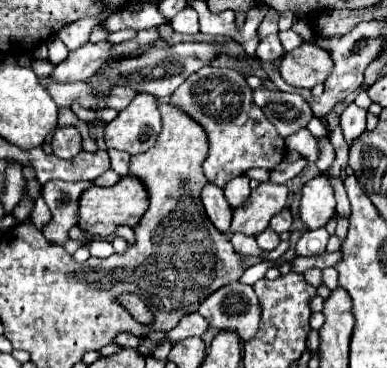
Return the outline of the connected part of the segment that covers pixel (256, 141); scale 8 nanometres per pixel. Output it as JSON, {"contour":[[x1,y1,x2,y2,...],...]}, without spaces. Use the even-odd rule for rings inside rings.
{"contour":[[203,67,175,89,171,101,203,125,209,135,209,157,203,169,211,183,225,187,233,177,243,175,251,167,271,171,285,159,287,149,283,137,277,135,263,111,253,103,251,87,247,87,241,73,221,67]]}

